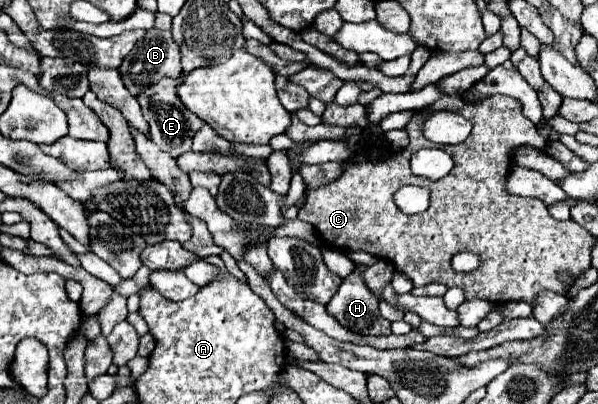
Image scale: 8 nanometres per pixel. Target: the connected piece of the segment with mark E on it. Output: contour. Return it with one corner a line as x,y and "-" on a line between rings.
165,78
161,80
159,84
155,84
155,88
147,88
145,92
141,92
141,96
137,96
139,104
141,104
141,110
143,110
143,116
145,120
149,122
149,128
151,128
151,138
153,142
167,154
171,154
173,158
179,158
181,154
189,152
191,150
191,142
193,142
193,136
201,130
203,126
203,120
189,112
181,100
177,98
177,86
181,84
181,78
173,80
173,78

